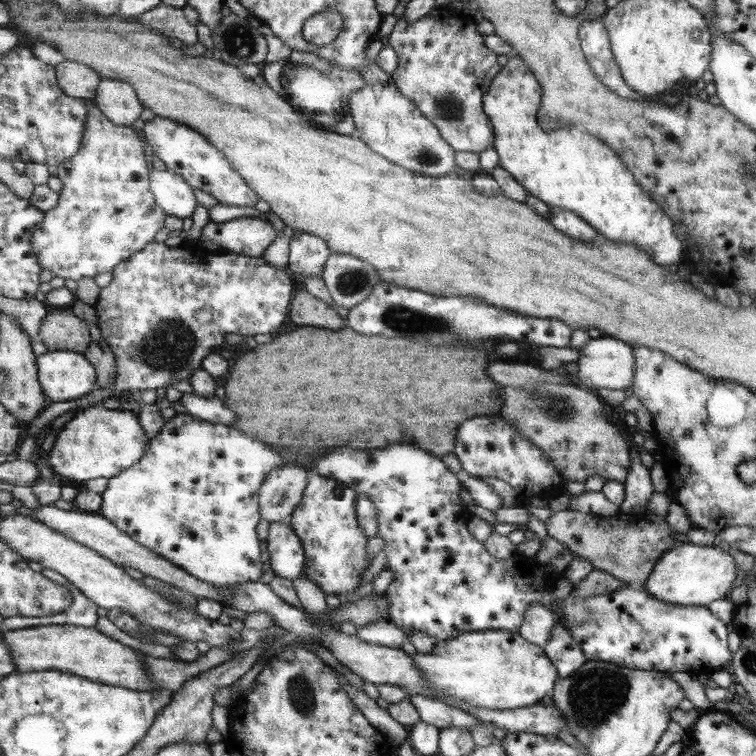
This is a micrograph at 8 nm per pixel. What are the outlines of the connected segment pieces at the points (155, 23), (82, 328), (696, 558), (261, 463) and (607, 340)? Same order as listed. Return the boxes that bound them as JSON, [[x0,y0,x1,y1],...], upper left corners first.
[[137,4,200,46],[39,308,92,354],[642,543,738,606],[101,413,286,591],[578,336,636,390]]

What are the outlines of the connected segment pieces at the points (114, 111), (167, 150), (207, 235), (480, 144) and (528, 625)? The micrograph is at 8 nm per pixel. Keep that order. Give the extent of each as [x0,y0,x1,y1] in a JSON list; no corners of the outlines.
[[93,78,142,126],[142,115,259,208],[199,217,279,257],[387,8,500,154],[517,602,558,648]]

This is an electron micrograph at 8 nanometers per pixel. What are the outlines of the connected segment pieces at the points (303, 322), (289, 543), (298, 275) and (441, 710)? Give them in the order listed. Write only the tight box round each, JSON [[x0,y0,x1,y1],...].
[[290,287,344,330],[268,521,307,580],[286,231,331,282],[412,694,482,730]]

